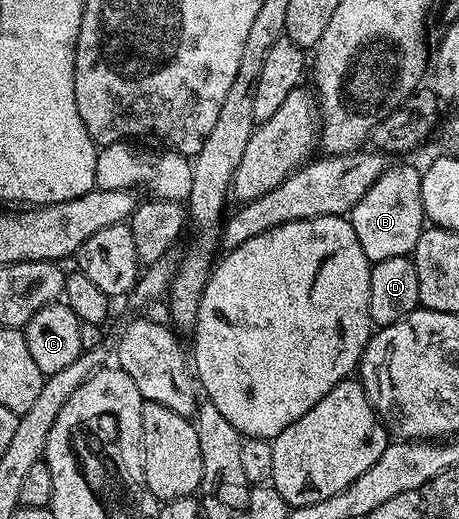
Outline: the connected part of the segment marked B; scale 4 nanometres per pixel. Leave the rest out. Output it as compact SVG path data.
M389 164L374 187L370 187L352 209L350 220L354 235L358 235L358 243L362 243L368 262L407 257L416 252L420 234L426 228L420 174L421 170L412 165Z

